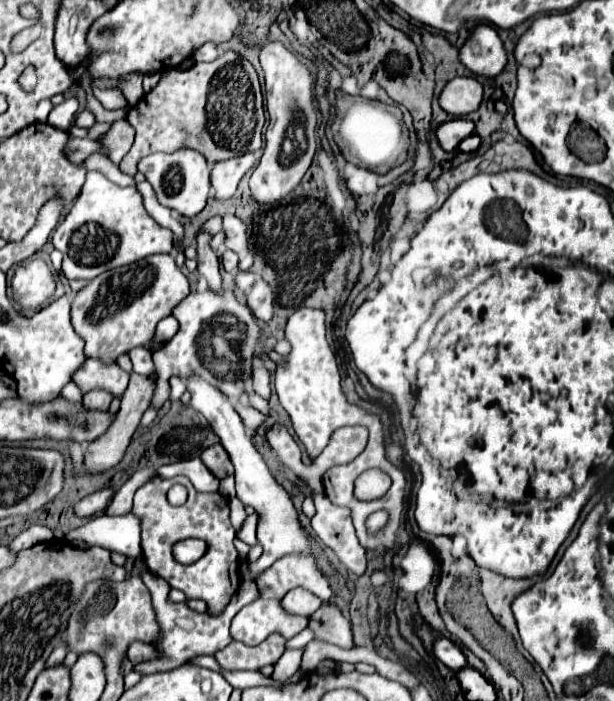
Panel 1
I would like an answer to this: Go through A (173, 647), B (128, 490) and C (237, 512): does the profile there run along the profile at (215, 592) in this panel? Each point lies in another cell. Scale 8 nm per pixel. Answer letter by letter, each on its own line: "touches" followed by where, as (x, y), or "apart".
A: touches (228, 602)
B: touches (137, 489)
C: touches (229, 516)

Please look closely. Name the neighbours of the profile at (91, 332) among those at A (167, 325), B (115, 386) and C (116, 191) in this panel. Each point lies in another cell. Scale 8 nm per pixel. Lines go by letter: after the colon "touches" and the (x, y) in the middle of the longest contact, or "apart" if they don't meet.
A: touches (155, 329)
B: touches (101, 360)
C: touches (130, 263)

